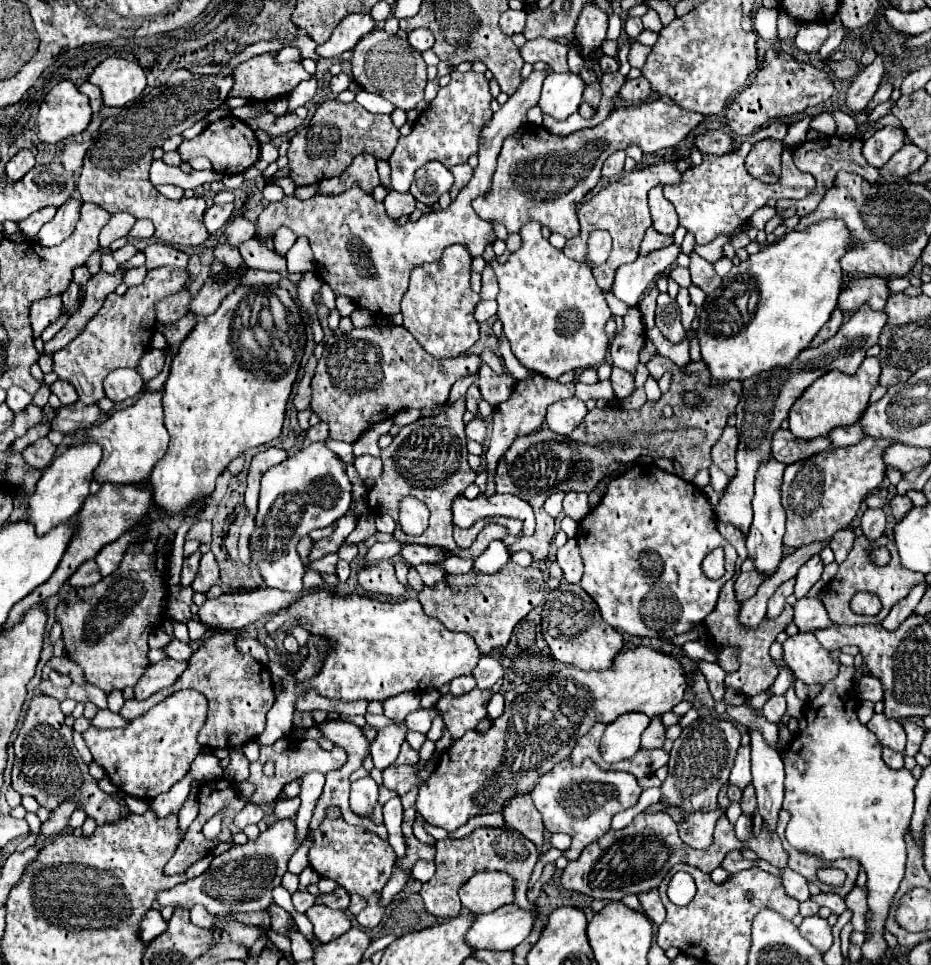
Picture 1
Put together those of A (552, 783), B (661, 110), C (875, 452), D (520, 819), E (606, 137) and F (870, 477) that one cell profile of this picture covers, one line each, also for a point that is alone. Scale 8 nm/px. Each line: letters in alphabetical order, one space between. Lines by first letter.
A
B E
C F
D

